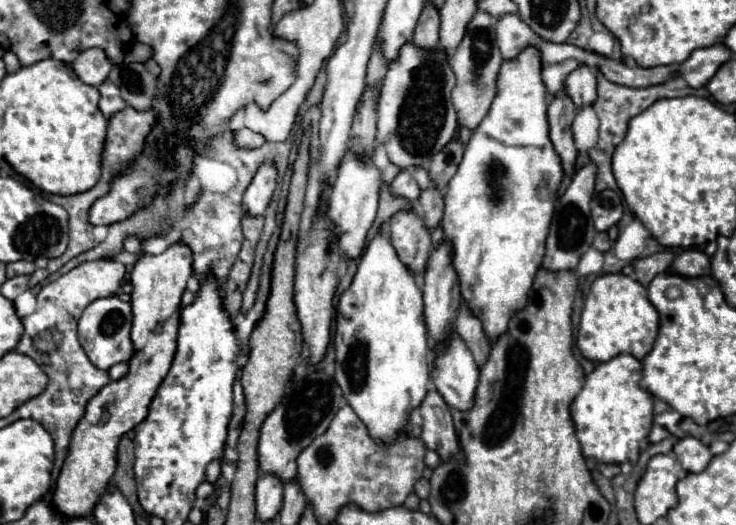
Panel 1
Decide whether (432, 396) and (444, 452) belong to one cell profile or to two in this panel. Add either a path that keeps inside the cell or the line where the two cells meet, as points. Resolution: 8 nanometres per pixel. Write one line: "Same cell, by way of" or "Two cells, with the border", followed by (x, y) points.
Same cell, by way of (442, 407)

